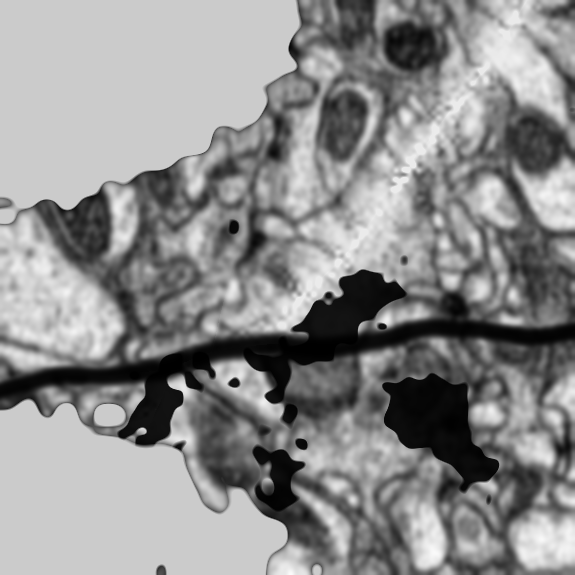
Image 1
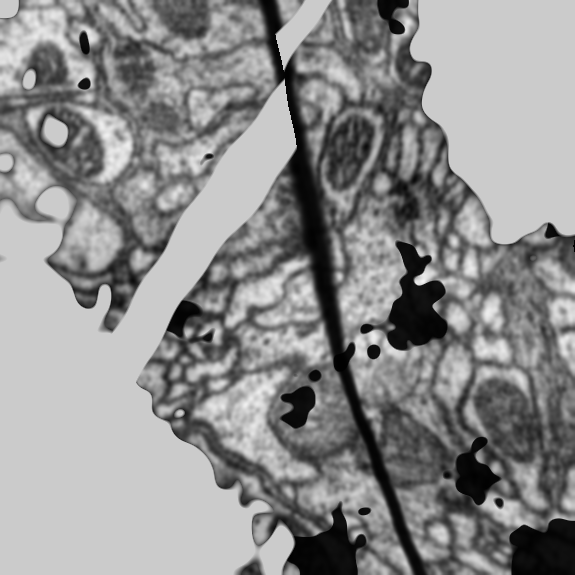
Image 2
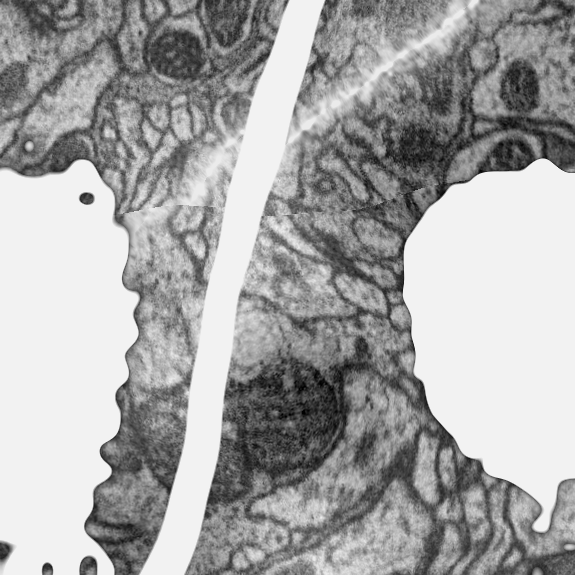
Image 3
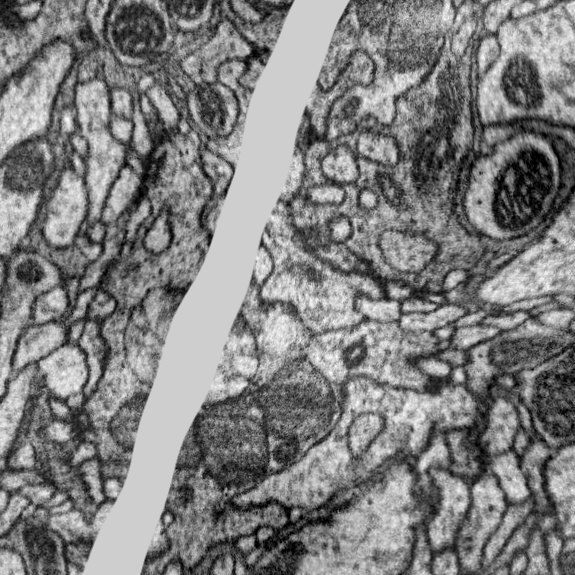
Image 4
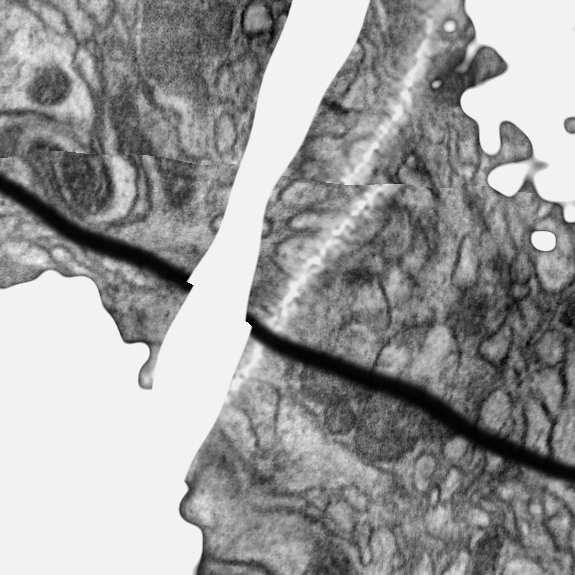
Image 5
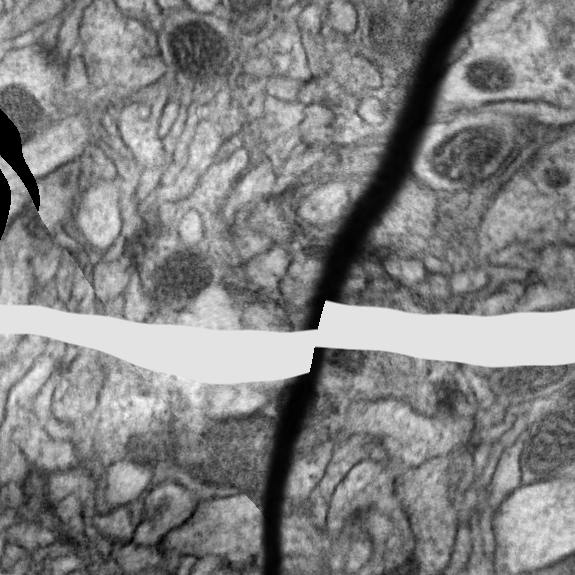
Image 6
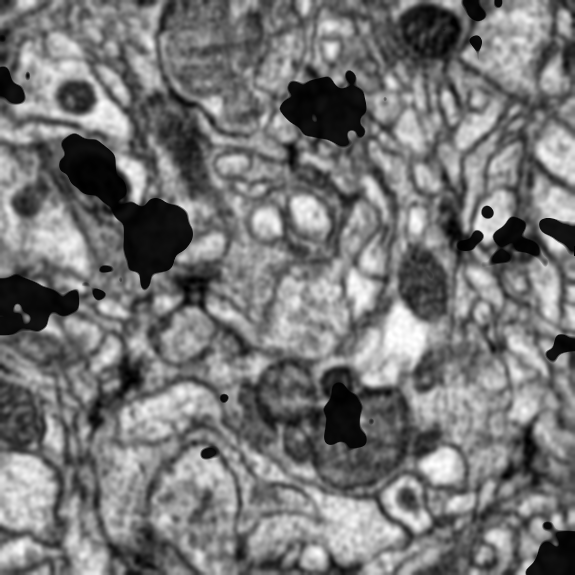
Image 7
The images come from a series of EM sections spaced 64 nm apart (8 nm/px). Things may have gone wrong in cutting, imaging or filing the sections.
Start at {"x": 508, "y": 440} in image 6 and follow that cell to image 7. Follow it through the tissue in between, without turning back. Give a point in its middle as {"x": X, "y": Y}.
{"x": 49, "y": 395}

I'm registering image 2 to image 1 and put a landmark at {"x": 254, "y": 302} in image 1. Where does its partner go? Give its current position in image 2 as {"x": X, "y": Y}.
{"x": 290, "y": 299}

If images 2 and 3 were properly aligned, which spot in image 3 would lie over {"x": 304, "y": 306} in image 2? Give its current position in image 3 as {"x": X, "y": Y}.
{"x": 310, "y": 293}

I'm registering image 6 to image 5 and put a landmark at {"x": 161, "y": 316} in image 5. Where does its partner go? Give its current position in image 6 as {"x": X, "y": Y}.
{"x": 395, "y": 366}

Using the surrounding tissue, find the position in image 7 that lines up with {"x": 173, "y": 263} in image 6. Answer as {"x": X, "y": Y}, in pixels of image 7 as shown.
{"x": 427, "y": 265}

